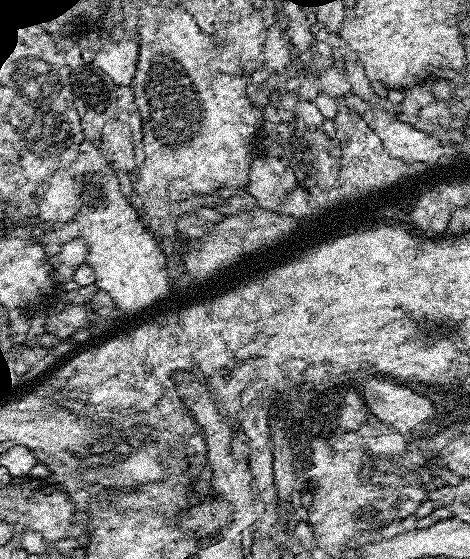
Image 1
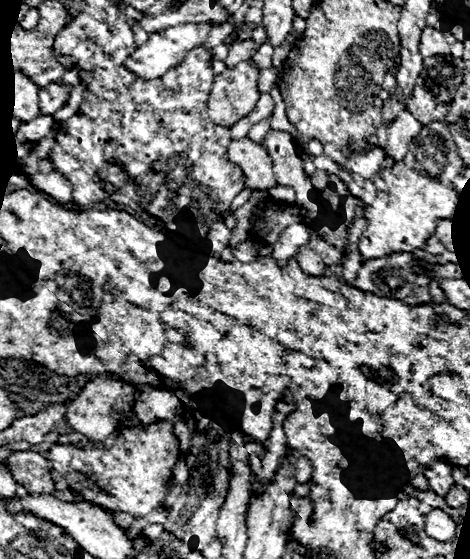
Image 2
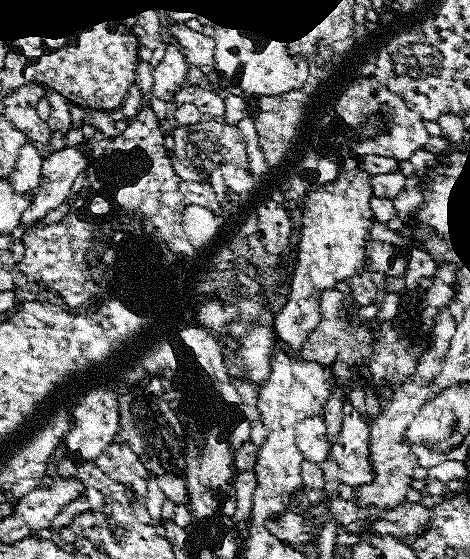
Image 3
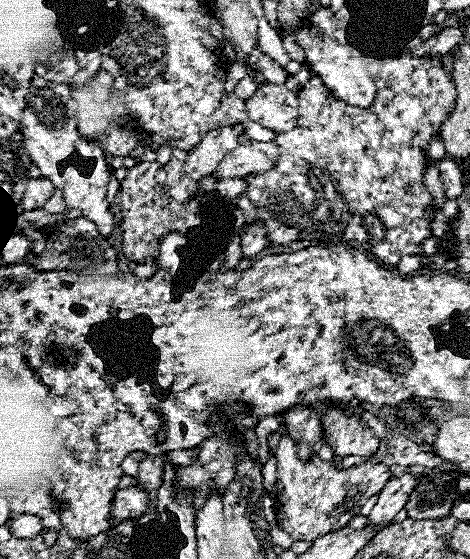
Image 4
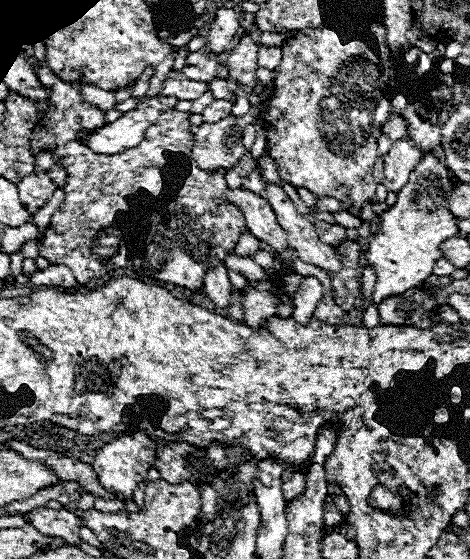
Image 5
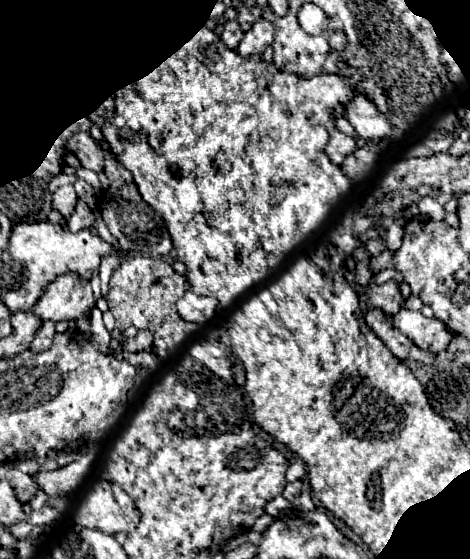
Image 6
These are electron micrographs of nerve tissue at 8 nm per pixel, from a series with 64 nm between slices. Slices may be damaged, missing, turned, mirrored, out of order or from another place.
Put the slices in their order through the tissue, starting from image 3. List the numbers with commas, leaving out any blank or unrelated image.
3, 1, 5, 2, 4, 6

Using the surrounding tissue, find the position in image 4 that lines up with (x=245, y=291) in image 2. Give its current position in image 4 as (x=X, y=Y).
(x=214, y=302)

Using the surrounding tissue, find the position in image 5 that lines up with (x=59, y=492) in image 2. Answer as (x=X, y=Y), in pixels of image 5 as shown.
(x=95, y=550)

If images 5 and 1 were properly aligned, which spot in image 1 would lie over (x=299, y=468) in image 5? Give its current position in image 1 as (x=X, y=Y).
(x=232, y=435)

